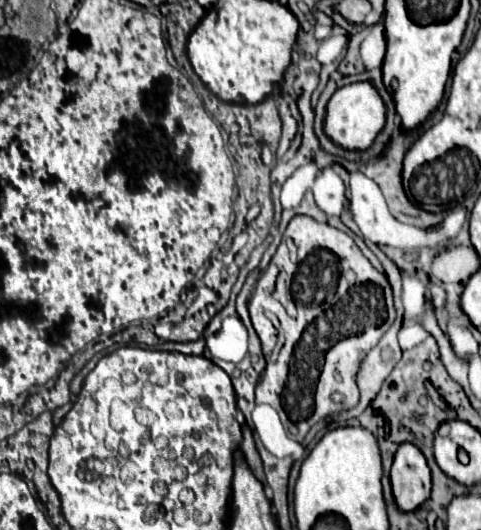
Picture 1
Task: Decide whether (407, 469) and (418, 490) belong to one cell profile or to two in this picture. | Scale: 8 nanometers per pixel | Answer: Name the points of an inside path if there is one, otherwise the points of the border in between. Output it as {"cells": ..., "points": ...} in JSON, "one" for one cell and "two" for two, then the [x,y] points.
{"cells":"one","points":[[414,480]]}

